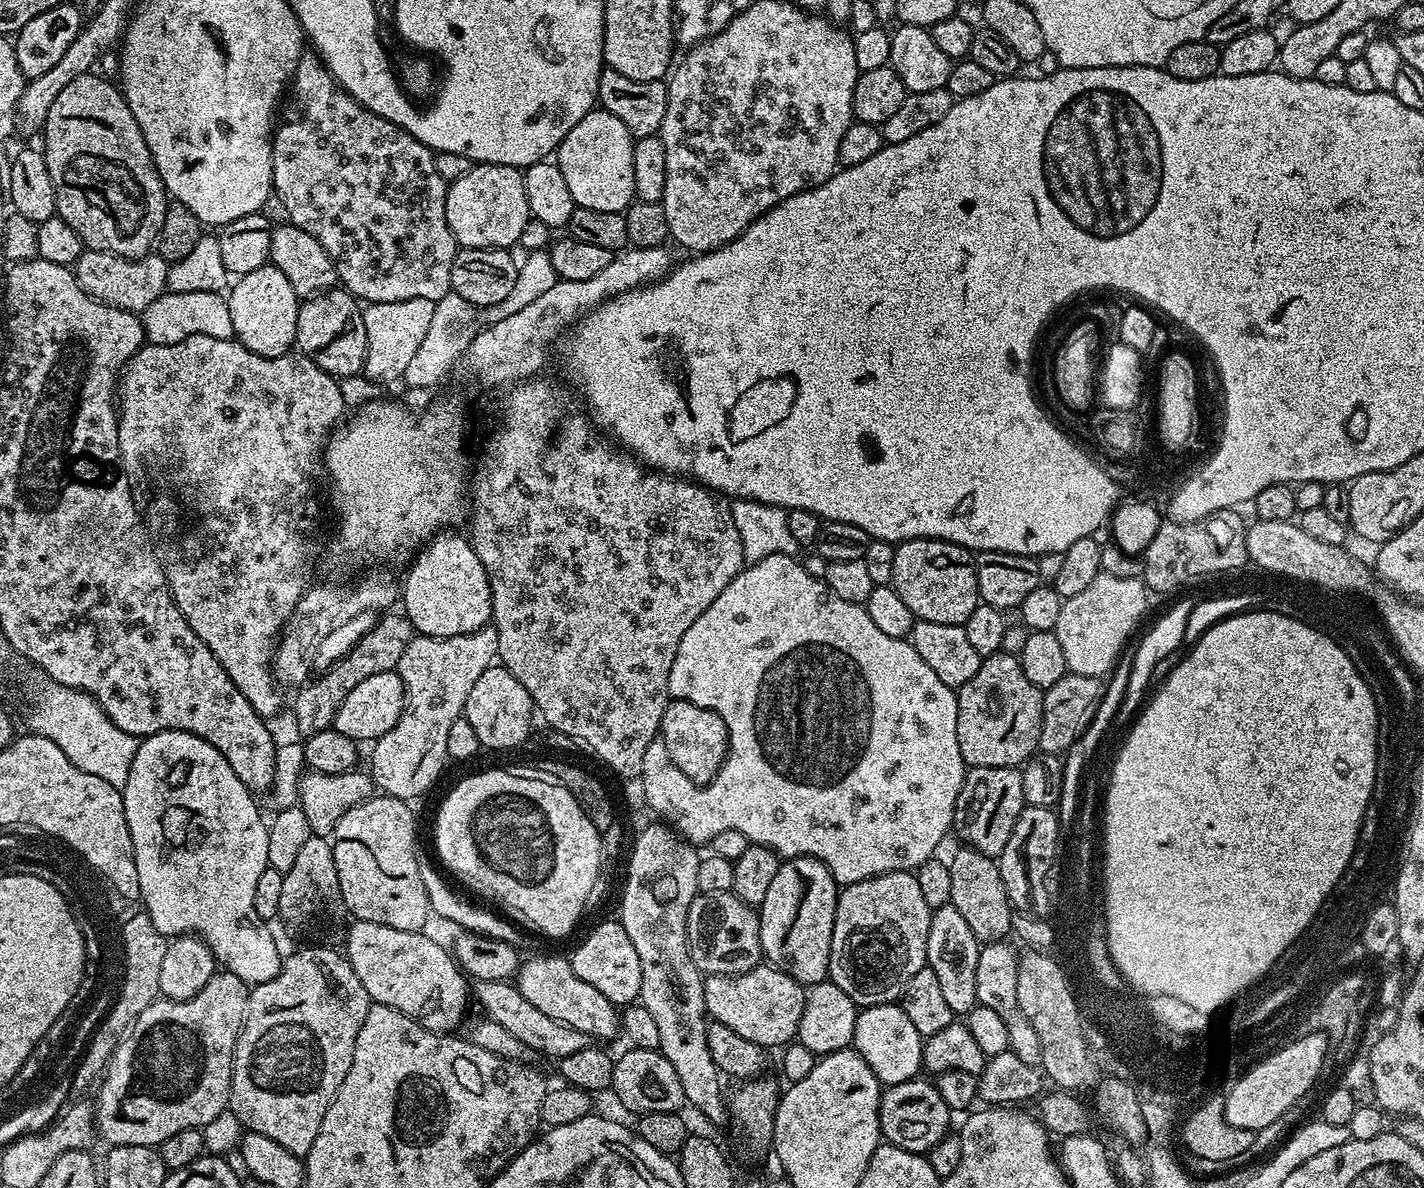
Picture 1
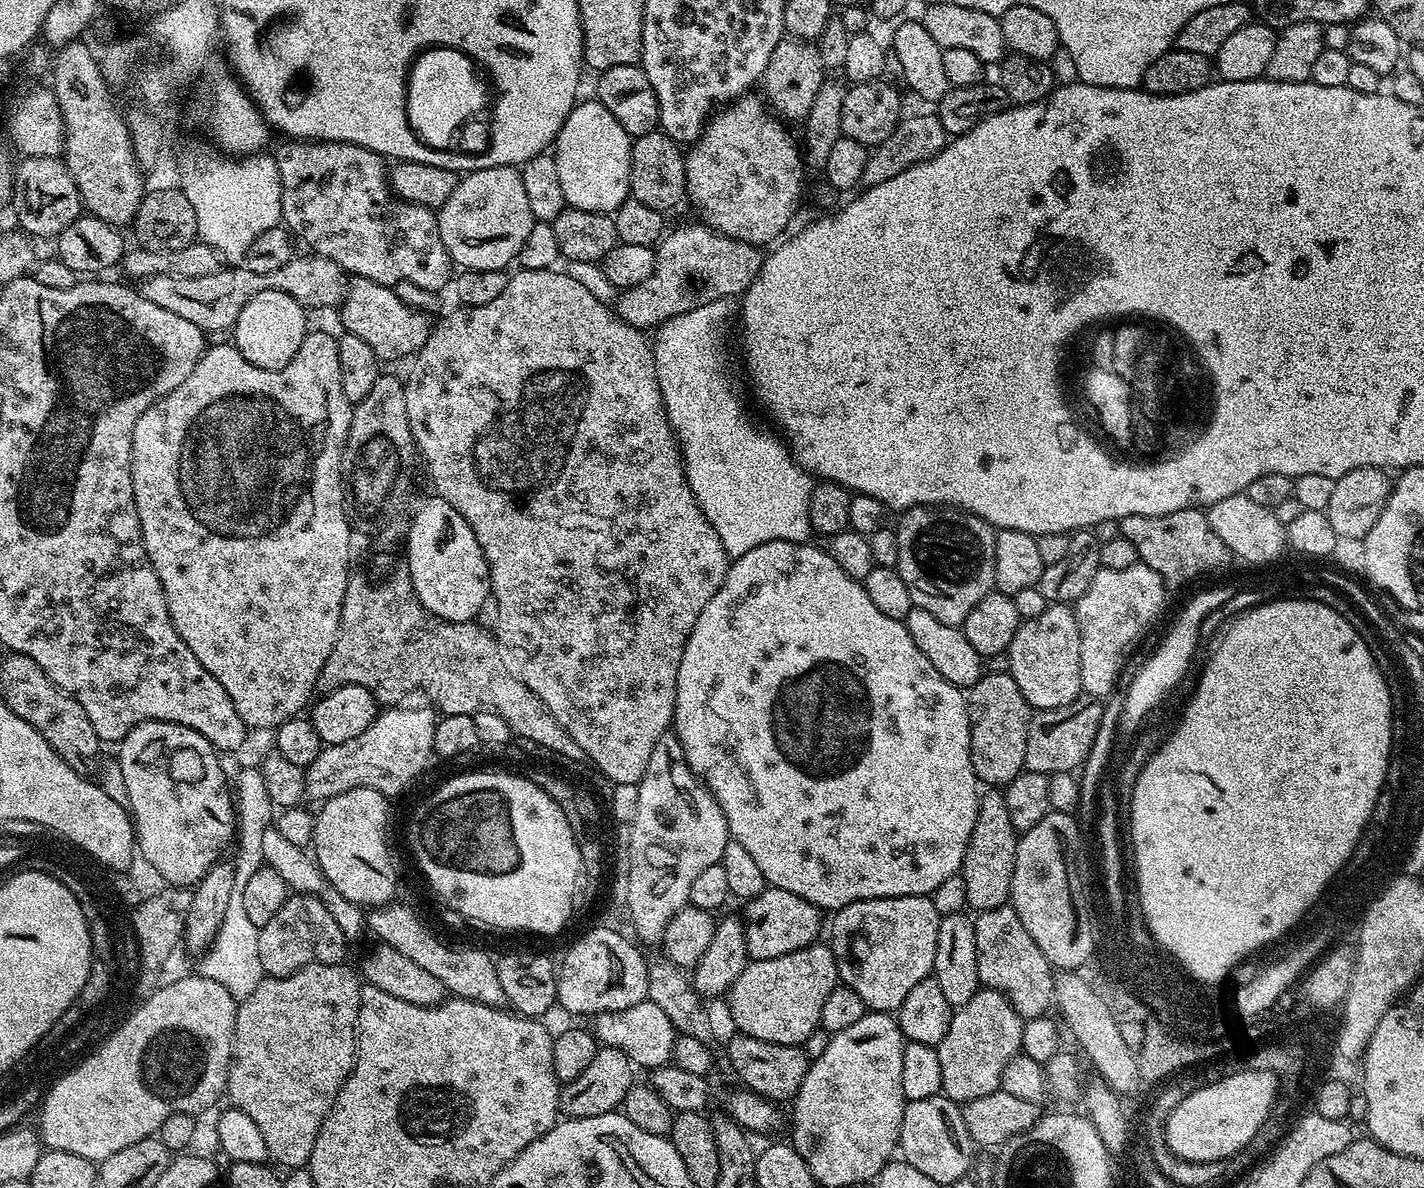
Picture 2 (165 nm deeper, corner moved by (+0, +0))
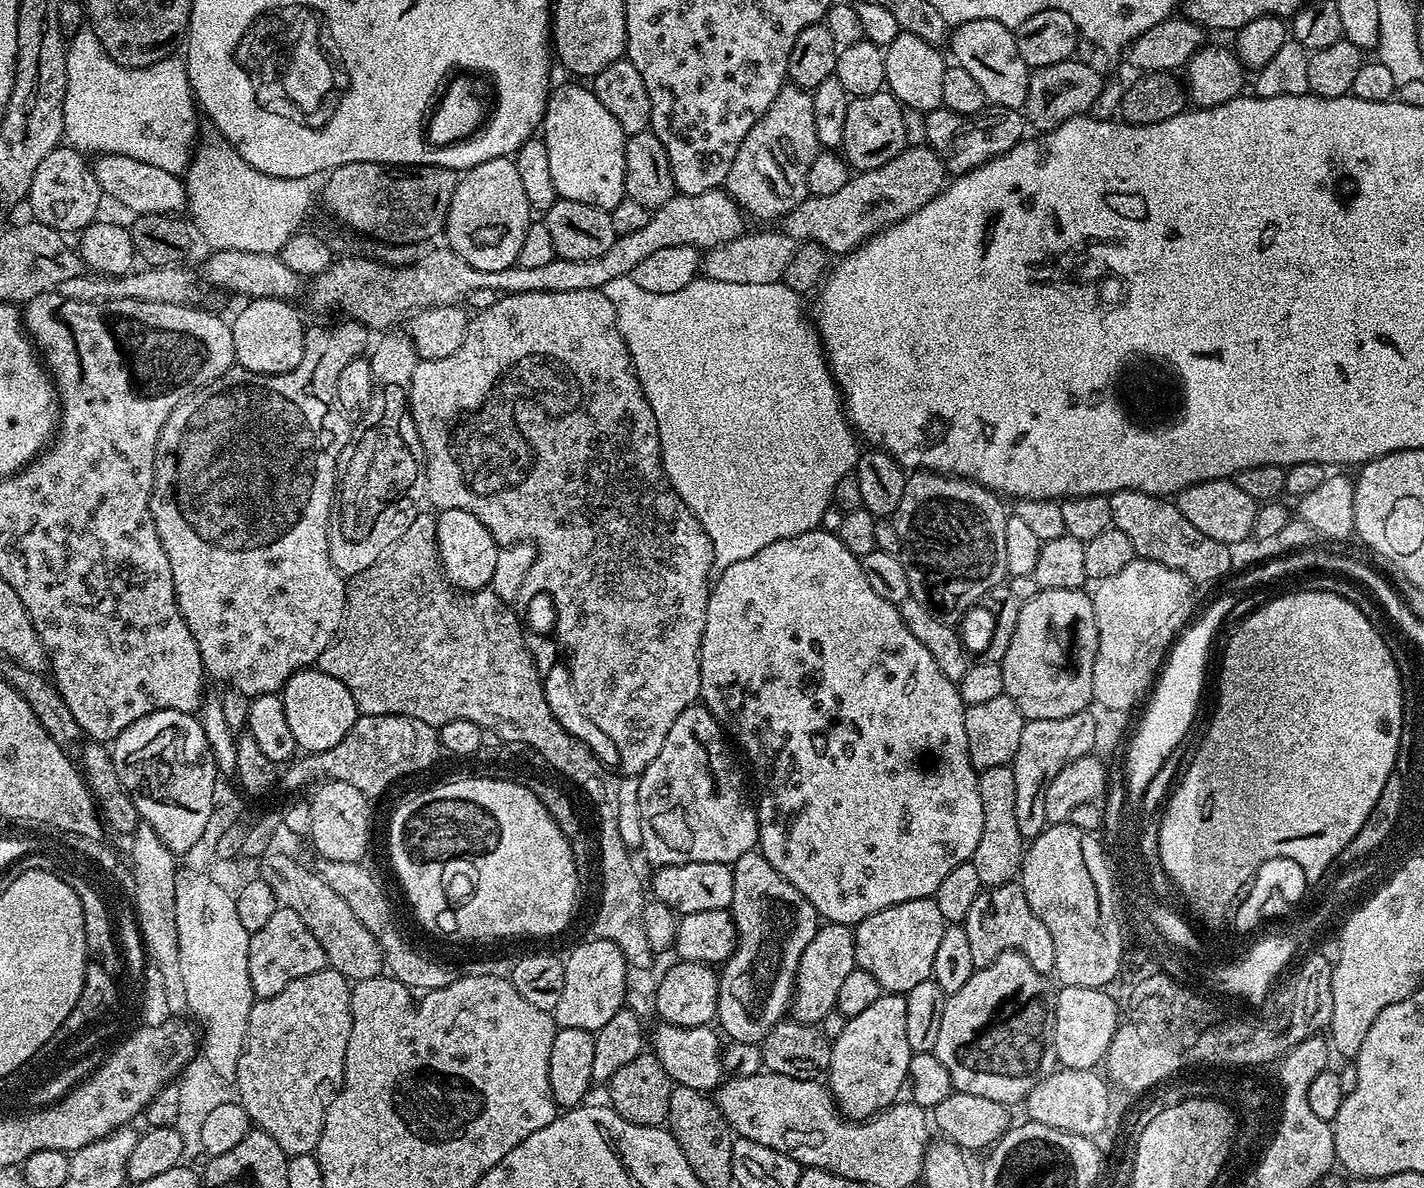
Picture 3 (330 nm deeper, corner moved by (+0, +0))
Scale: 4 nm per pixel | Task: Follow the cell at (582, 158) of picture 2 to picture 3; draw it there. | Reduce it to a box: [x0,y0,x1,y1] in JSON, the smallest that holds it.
[542,82,626,210]

